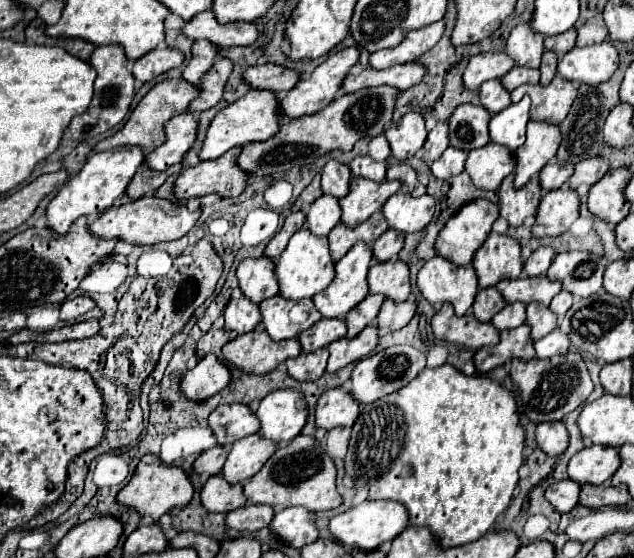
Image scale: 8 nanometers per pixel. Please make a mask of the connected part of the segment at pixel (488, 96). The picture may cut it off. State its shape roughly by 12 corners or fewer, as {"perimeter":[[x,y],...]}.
{"perimeter":[[490,79],[480,87],[480,103],[496,115],[506,109],[510,93],[500,79]]}

